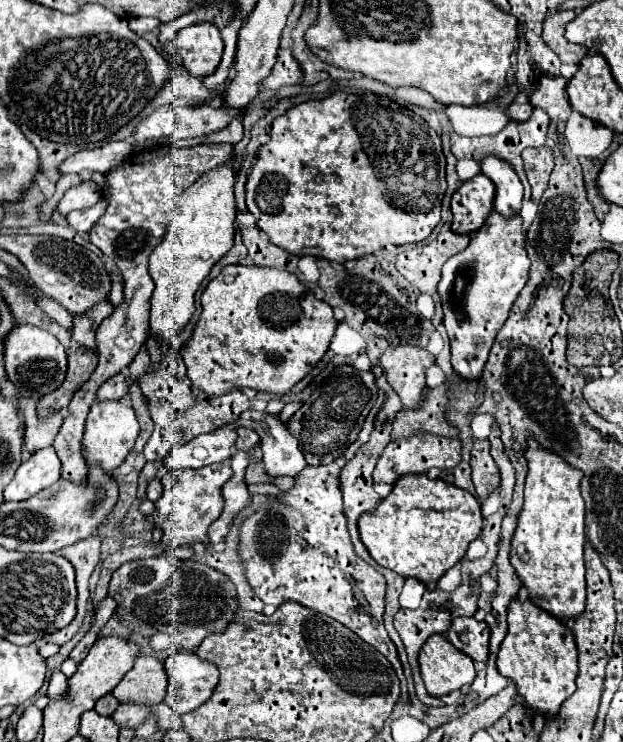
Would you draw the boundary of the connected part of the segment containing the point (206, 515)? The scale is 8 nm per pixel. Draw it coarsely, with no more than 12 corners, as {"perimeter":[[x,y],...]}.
{"perimeter":[[228,463],[164,475],[154,525],[170,547],[208,543]]}

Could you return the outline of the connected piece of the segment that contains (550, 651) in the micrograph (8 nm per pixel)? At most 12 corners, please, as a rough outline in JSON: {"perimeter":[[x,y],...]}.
{"perimeter":[[512,601],[498,671],[532,717],[576,691],[568,625]]}

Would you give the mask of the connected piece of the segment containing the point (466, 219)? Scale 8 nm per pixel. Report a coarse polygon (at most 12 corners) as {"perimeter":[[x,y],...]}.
{"perimeter":[[482,173],[452,197],[452,231],[480,229],[494,209]]}

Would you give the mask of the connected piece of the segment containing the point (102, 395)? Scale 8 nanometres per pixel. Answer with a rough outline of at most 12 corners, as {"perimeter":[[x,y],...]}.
{"perimeter":[[118,373],[100,385],[96,401],[120,401],[128,381]]}

